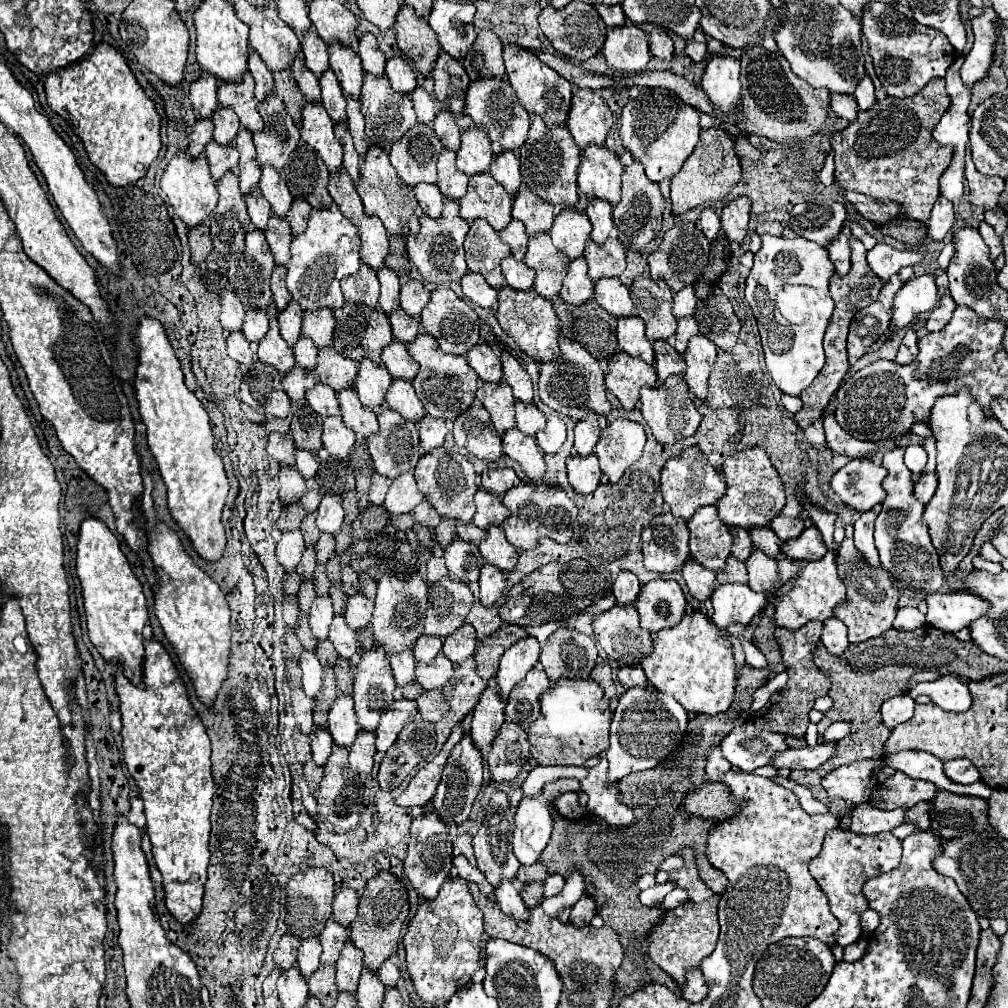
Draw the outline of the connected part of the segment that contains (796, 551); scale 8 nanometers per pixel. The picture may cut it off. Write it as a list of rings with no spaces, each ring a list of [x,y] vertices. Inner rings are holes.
[[[808,526],[798,538],[782,544],[782,552],[794,560],[820,560],[828,548],[814,526]]]

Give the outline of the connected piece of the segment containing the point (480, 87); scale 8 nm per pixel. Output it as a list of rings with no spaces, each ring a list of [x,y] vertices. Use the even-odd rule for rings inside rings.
[[[506,78],[472,82],[466,92],[466,114],[474,120],[478,128],[482,128],[488,134],[492,144],[498,144],[502,150],[518,150],[526,142],[526,136],[530,130],[530,116],[520,106],[516,92],[512,90]]]

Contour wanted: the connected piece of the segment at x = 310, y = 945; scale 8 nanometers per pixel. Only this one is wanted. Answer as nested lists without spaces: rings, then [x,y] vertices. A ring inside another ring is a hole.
[[[308,938],[300,944],[298,970],[304,978],[310,978],[310,974],[314,974],[316,968],[320,966],[320,952],[322,952],[322,946],[320,946],[318,938]]]

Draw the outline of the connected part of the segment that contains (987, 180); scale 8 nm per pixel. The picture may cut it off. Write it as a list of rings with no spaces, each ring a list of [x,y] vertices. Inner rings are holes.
[[[966,148],[965,156],[965,179],[970,186],[970,200],[974,206],[982,210],[992,210],[998,206],[1000,194],[1004,190],[1004,180],[996,176],[984,176],[974,168],[972,162],[971,148]]]

